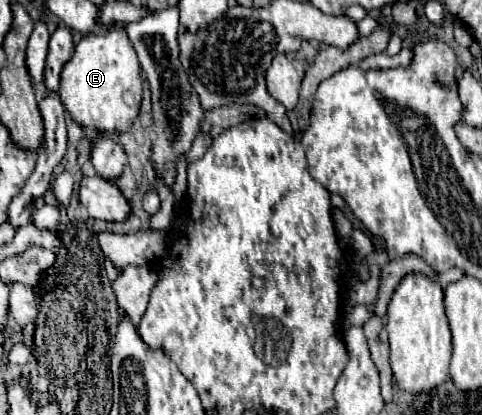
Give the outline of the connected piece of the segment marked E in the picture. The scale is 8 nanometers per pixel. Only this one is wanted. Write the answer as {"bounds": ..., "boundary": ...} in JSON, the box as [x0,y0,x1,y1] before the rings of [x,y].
{"bounds":[60,23,142,135],"boundary":[[[118,23],[108,25],[106,35],[86,35],[62,69],[60,99],[72,119],[88,129],[112,135],[132,125],[142,103],[142,75],[132,41]]]}

